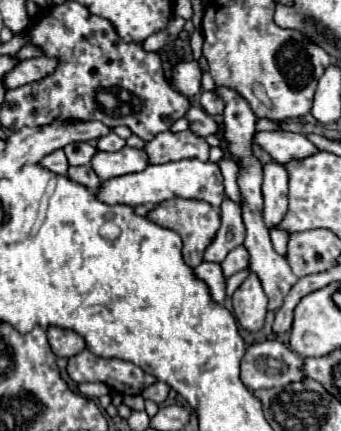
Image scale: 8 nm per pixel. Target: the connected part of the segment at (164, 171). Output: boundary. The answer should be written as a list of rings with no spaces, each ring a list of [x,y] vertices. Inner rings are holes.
[[[182,159],[174,163],[164,163],[164,165],[148,165],[140,173],[130,173],[130,175],[120,175],[110,181],[104,181],[98,199],[104,203],[124,203],[130,207],[136,205],[158,205],[162,201],[174,199],[174,197],[184,197],[184,199],[202,199],[210,203],[214,209],[220,207],[224,199],[224,185],[222,185],[222,173],[220,167],[212,161],[198,161],[198,159]]]

